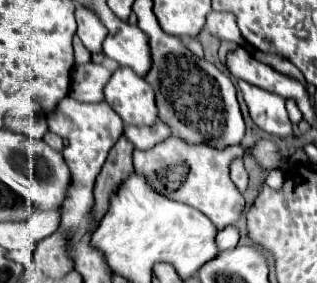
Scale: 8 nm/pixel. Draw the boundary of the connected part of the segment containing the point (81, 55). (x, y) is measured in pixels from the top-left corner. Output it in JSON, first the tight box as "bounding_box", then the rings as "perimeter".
{"bounding_box":[73,35,91,65],"perimeter":[[[77,35],[73,37],[73,49],[75,49],[75,63],[77,63],[77,65],[87,63],[87,61],[91,59],[91,53],[83,47],[83,43],[81,43],[81,39],[79,39]]]}

